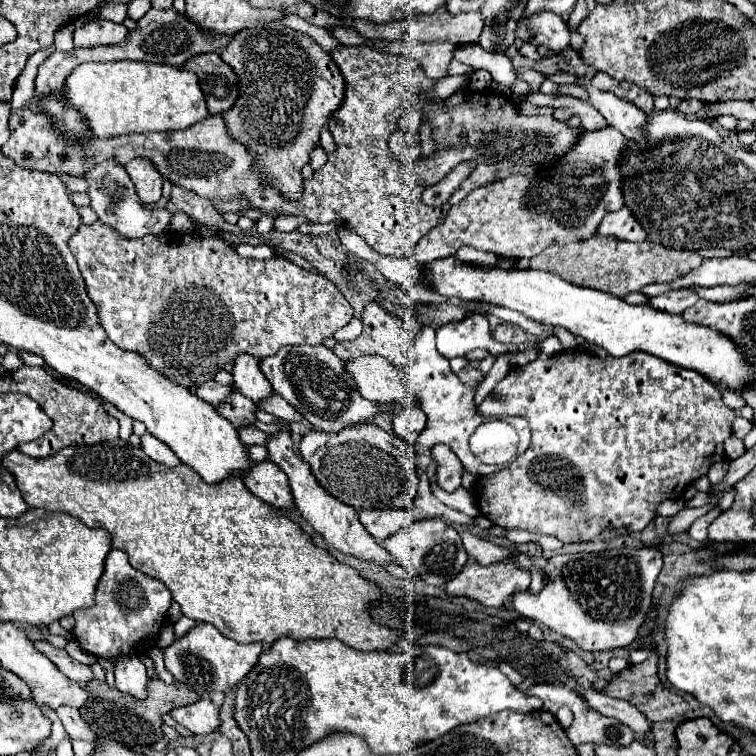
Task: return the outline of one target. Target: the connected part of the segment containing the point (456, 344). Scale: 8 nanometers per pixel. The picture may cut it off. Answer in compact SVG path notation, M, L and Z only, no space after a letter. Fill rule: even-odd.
M469 315L459 323L447 323L437 329L437 351L447 357L465 357L473 349L487 349L498 357L508 351L517 351L520 348L511 345L501 345L493 341L489 323L483 315Z

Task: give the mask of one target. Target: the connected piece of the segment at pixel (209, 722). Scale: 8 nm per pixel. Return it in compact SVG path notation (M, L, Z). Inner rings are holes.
M201 699L197 703L177 707L171 711L171 717L195 735L209 735L221 725L219 707L209 699Z

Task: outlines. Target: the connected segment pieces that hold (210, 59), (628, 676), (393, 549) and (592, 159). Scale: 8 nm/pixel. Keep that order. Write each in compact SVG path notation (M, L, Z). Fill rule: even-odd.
M219 53L195 55L193 59L187 59L181 69L193 71L199 77L211 115L233 107L237 99L239 81L233 69L219 57Z
M651 651L651 657L647 661L623 669L613 681L609 681L605 693L633 703L649 721L667 721L667 719L681 717L687 711L687 701L681 695L663 687L663 683L657 677L657 661L659 661L659 651Z
M425 519L425 521L413 521L411 525L403 527L395 535L381 541L381 547L385 547L399 565L413 567L421 573L421 579L429 585L443 587L449 579L453 579L469 561L459 533L443 523L441 519Z
M607 127L601 131L583 131L577 143L569 149L569 153L565 153L553 165L551 171L539 171L533 177L511 175L503 181L493 181L475 189L459 205L453 205L449 209L443 223L439 223L427 235L421 237L421 241L413 249L413 259L425 265L425 263L431 263L433 259L445 259L449 255L455 255L457 249L463 245L493 253L497 257L531 259L553 243L565 245L565 243L593 237L597 233L597 227L603 215L623 207L621 167L619 167L619 155L621 155L623 143L625 143L625 137L613 127Z

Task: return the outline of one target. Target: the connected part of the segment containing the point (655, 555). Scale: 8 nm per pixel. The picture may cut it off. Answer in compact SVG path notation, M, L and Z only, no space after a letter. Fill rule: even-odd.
M659 547L641 549L605 549L601 553L577 553L577 555L555 555L549 559L553 565L551 583L543 587L539 595L529 591L513 595L513 607L519 615L539 621L551 631L573 639L583 651L613 651L629 647L639 633L639 627L647 619L653 603L653 587L657 575L663 567L663 557Z

